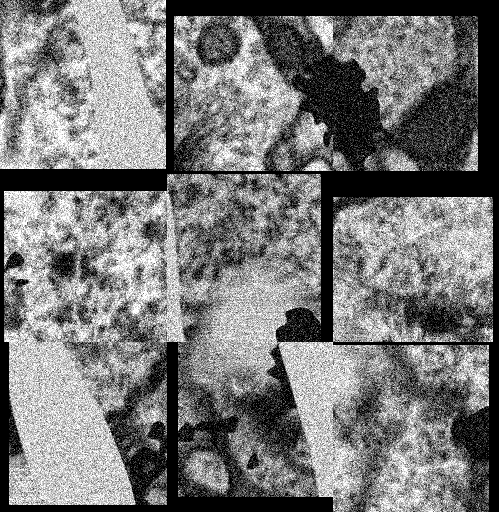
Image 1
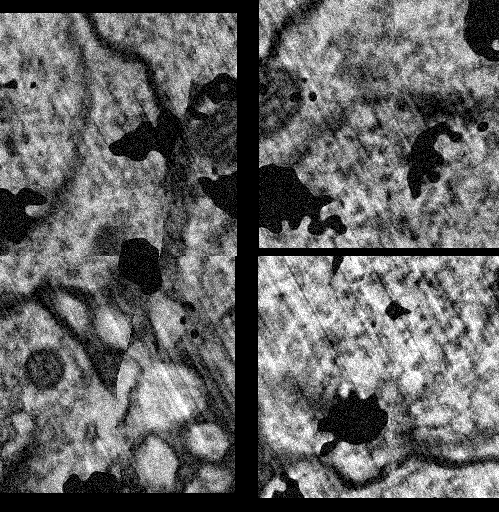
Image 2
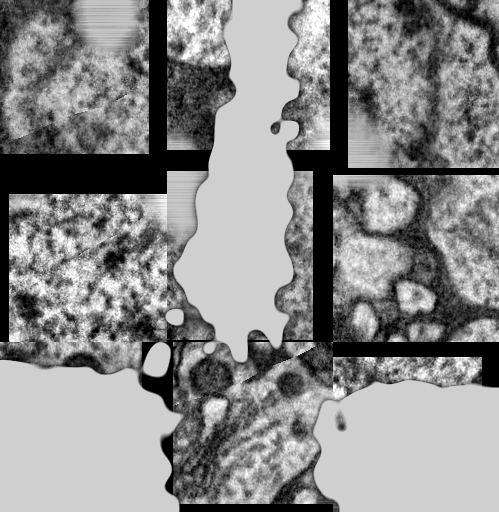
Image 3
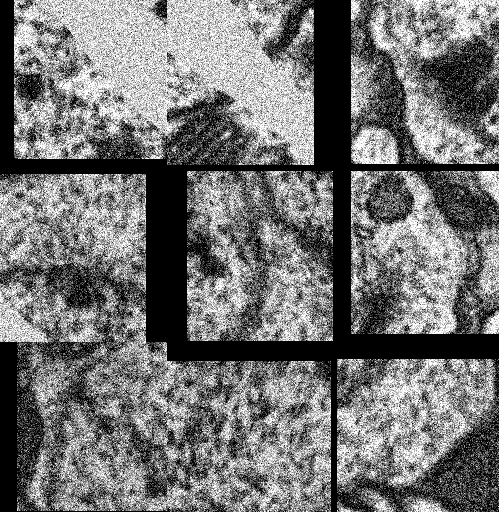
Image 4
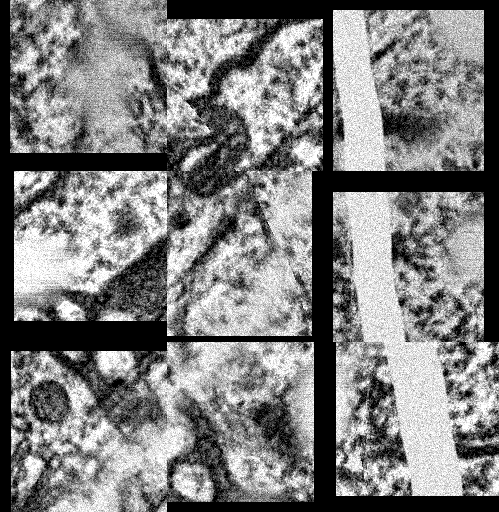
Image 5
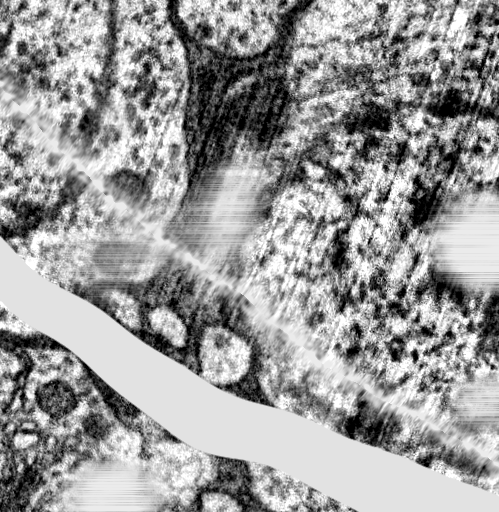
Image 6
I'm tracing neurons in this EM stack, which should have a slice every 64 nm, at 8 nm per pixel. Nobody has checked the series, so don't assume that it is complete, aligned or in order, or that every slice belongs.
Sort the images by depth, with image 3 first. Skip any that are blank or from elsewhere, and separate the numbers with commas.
3, 6, 2, 5, 1, 4

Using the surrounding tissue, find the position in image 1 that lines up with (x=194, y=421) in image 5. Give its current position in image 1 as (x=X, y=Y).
(x=211, y=410)

